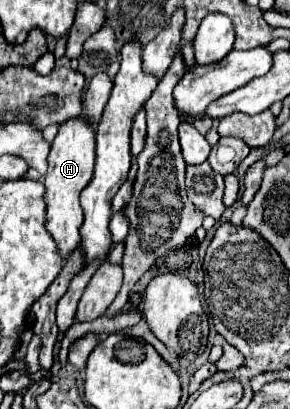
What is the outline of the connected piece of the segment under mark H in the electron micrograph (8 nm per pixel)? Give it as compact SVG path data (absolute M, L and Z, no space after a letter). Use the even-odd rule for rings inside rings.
M82 114L60 124L58 134L52 142L52 150L48 156L48 172L46 172L46 228L52 234L54 242L62 256L76 250L80 244L78 228L82 226L82 208L80 208L80 192L90 182L94 170L94 150L96 150L96 124L92 124Z

